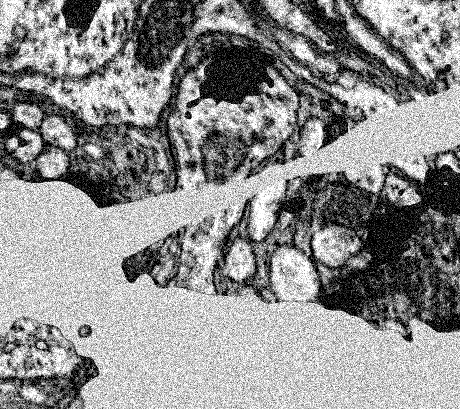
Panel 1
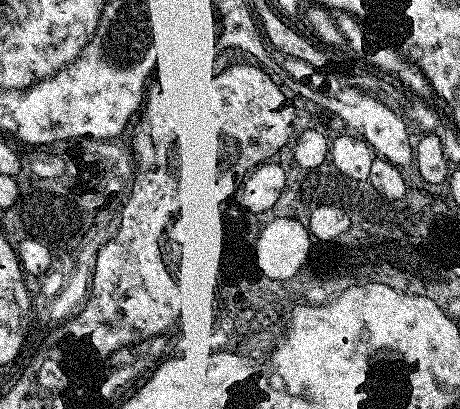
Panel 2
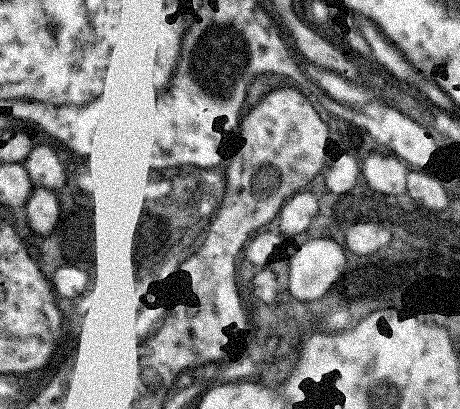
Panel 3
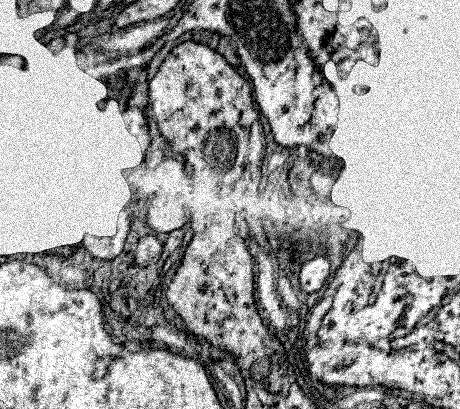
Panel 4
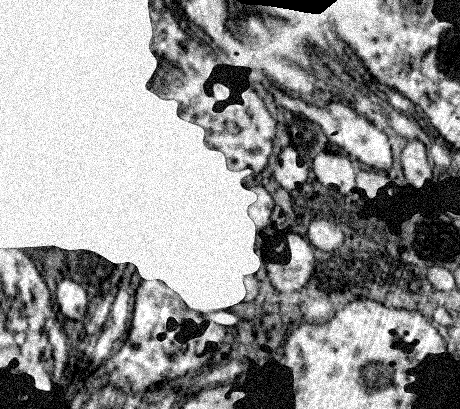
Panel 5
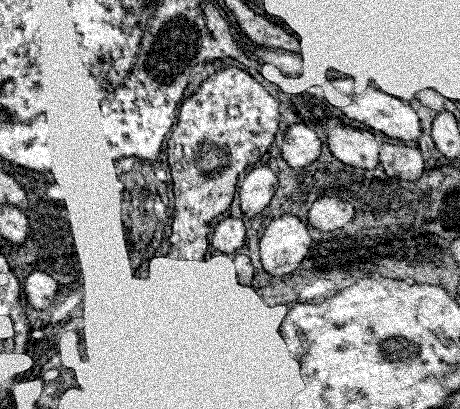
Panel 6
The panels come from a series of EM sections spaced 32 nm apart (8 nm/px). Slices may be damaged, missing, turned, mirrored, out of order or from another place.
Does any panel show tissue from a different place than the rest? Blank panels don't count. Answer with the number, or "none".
none

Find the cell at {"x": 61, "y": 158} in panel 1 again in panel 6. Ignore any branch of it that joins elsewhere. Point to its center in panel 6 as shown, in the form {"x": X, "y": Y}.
{"x": 10, "y": 222}

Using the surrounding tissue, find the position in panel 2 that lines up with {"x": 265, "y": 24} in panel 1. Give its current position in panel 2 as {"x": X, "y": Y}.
{"x": 268, "y": 46}

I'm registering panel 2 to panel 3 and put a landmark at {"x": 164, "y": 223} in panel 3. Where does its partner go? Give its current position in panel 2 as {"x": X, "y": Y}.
{"x": 71, "y": 205}

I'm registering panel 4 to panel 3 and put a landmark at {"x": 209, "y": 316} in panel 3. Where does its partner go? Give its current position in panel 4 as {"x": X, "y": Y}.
{"x": 209, "y": 296}

